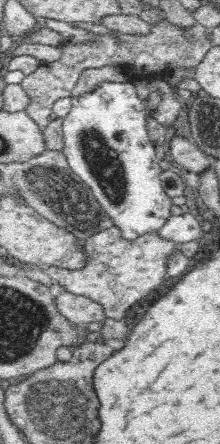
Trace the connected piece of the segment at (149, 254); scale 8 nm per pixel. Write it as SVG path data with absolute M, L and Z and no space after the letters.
M113 226L95 236L82 241L82 250L86 254L86 265L81 270L65 270L59 267L40 267L40 269L73 294L86 296L105 309L105 314L115 320L123 319L129 306L149 296L153 290L165 284L167 263L180 244L165 240L160 231L143 234L134 240L127 240L121 228Z

